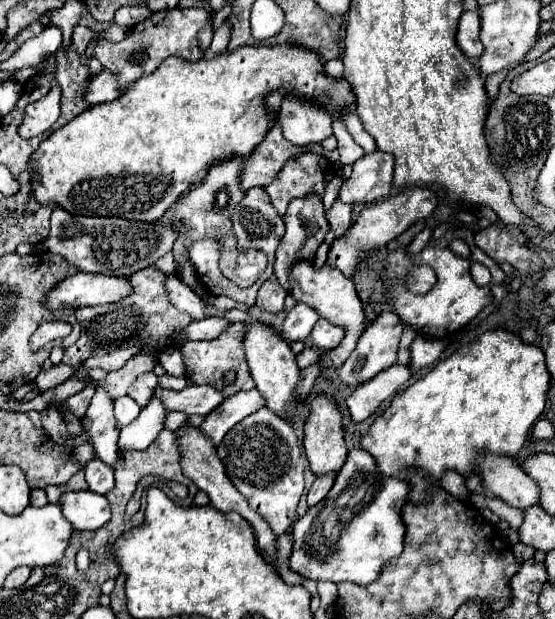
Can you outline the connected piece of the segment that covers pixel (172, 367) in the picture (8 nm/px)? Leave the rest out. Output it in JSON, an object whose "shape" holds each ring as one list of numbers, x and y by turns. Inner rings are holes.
{"shape":[[169,347,157,356,157,361,167,373,176,377,185,376,185,365,178,348]]}

